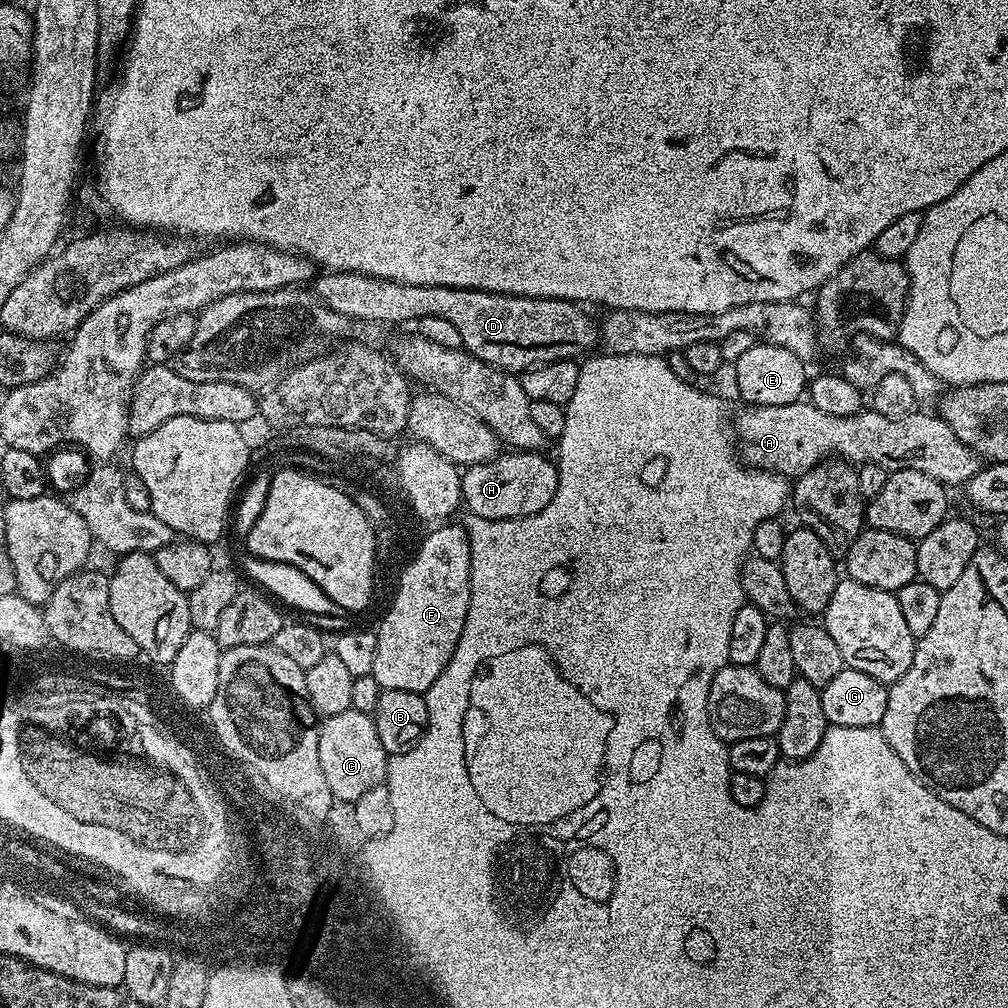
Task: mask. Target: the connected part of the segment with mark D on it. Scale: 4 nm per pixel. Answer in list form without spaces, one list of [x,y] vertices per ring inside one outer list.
[[[331,270],[321,271],[311,281],[310,288],[327,308],[342,314],[349,322],[373,320],[376,324],[411,325],[422,318],[446,318],[446,322],[451,322],[458,329],[458,334],[462,334],[463,351],[469,352],[482,362],[493,364],[503,372],[513,374],[529,372],[538,364],[549,364],[555,360],[576,360],[591,353],[595,349],[592,347],[600,340],[597,321],[592,321],[579,303],[570,300],[547,300],[541,296],[508,296],[505,292],[479,292],[473,288],[410,286],[357,272]]]

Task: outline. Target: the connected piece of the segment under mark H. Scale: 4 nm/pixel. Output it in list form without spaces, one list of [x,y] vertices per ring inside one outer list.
[[[505,451],[492,460],[467,465],[460,480],[463,507],[468,507],[471,515],[487,520],[517,520],[538,514],[550,506],[550,498],[558,490],[555,463],[540,452]]]

